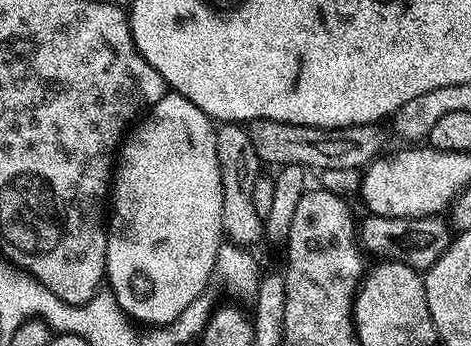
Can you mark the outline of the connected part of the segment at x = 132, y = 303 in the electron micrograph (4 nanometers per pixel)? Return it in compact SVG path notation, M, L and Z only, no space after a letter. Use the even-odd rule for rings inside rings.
M168 92L156 106L150 107L142 115L141 121L124 137L117 151L117 161L113 167L113 185L109 191L109 206L113 213L110 215L107 231L105 282L109 287L109 293L115 297L124 314L144 327L147 325L151 326L147 328L166 328L172 325L195 300L205 294L207 281L210 280L211 274L213 278L216 273L219 245L224 242L225 235L221 220L221 168L217 160L215 127L216 123L205 112L201 112L201 108L197 108L197 104L193 104L185 96Z

